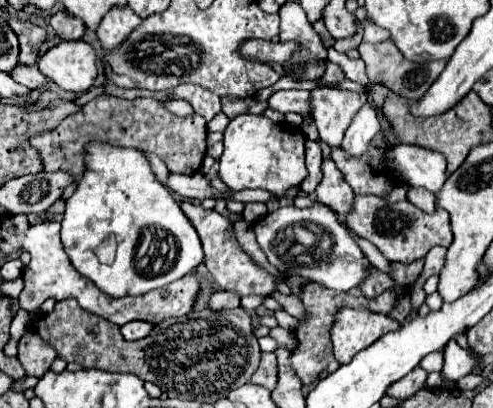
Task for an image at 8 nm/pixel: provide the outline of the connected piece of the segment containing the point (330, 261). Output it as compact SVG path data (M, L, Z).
M313 203L307 209L297 209L295 205L281 207L267 213L253 225L253 229L267 261L283 273L299 275L335 291L359 287L369 277L369 259L351 237L345 221L321 203Z

